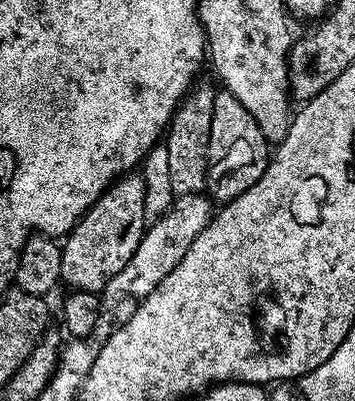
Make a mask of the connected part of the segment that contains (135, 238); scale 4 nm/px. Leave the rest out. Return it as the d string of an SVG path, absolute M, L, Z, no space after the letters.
M136 173L119 176L112 186L100 194L98 201L94 201L91 209L80 217L63 240L60 253L63 286L72 291L100 293L115 275L126 269L126 261L134 257L134 249L138 249L146 230L144 199L149 194L149 188Z

